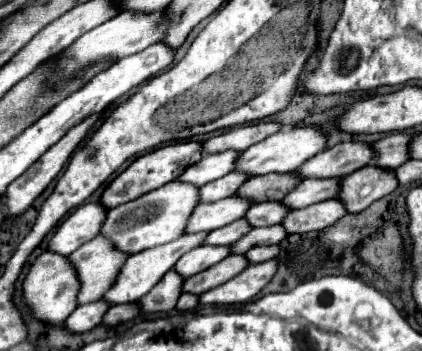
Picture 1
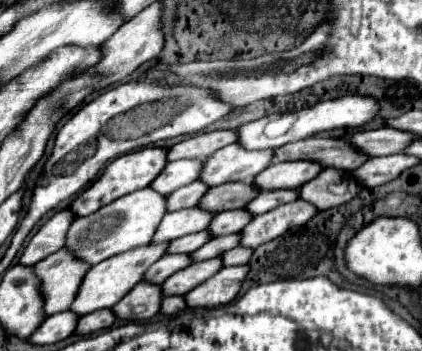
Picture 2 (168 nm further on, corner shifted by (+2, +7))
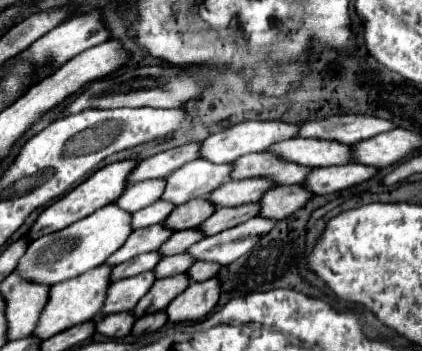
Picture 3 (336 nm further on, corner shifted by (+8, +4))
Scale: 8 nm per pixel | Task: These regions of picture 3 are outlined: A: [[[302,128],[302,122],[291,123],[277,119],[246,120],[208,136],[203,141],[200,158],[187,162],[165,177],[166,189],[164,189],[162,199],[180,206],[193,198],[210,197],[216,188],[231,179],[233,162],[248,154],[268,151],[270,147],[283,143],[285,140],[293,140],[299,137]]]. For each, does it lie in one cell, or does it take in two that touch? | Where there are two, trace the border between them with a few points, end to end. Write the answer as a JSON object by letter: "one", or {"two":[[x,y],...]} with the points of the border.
{"A":{"two":[[201,157],[206,157],[216,163],[232,163]]}}

